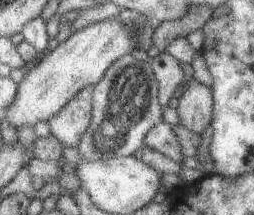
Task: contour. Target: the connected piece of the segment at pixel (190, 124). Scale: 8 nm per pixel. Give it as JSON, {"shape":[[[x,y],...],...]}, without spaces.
{"shape":[[[191,77],[186,82],[186,91],[178,98],[174,111],[182,127],[201,135],[205,128],[211,125],[212,106],[210,89]]]}

